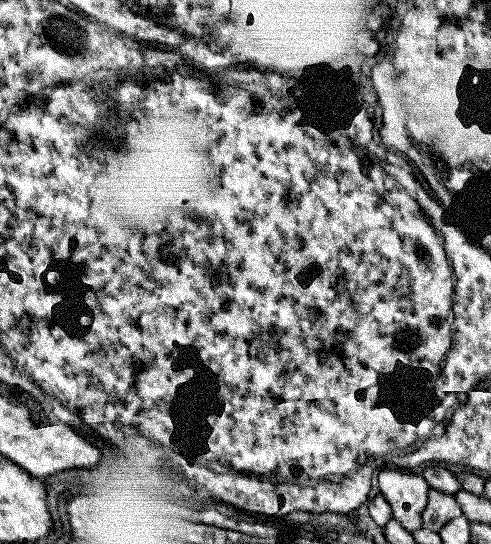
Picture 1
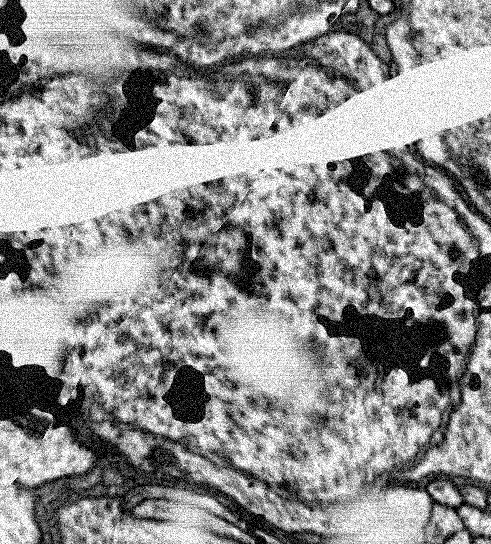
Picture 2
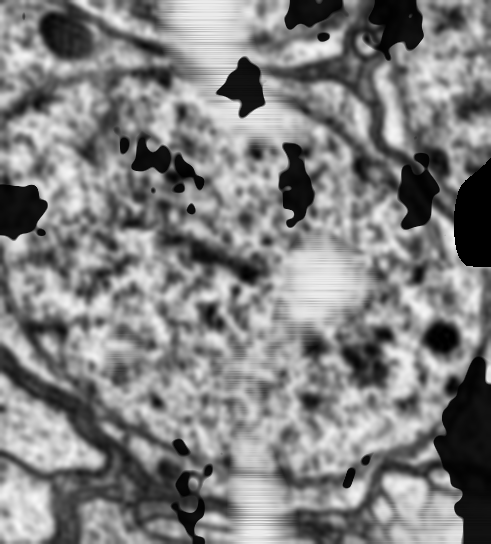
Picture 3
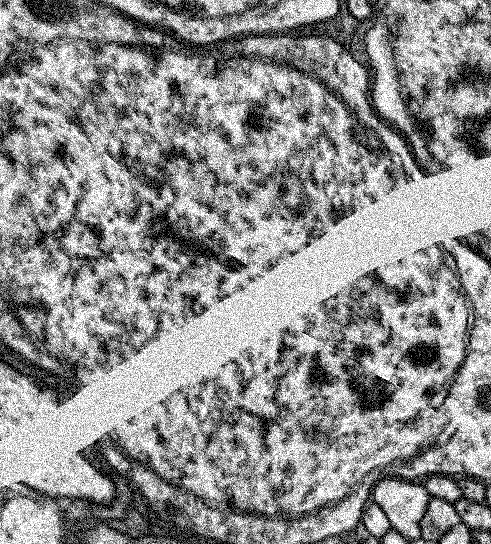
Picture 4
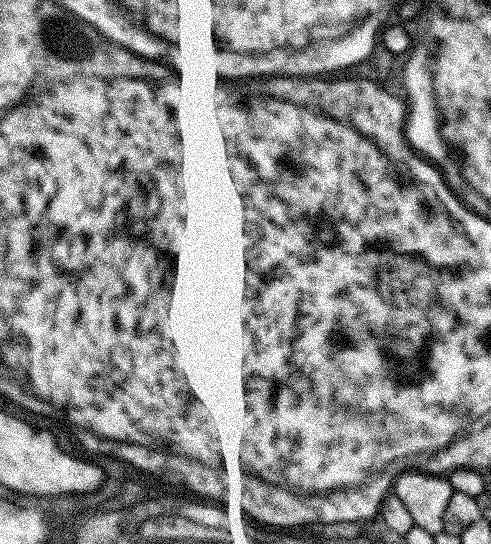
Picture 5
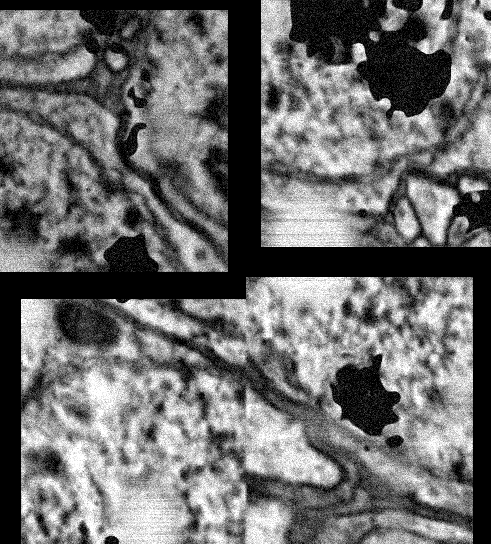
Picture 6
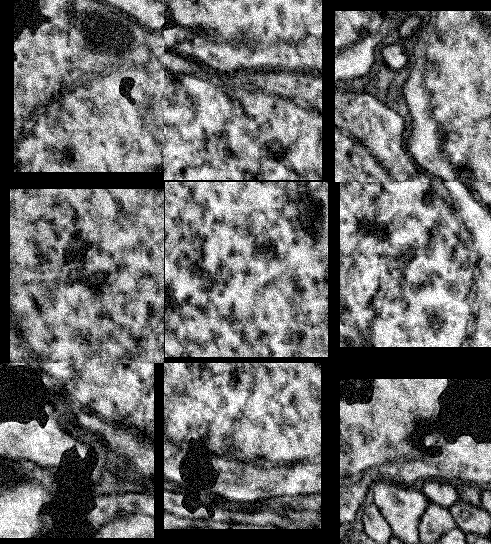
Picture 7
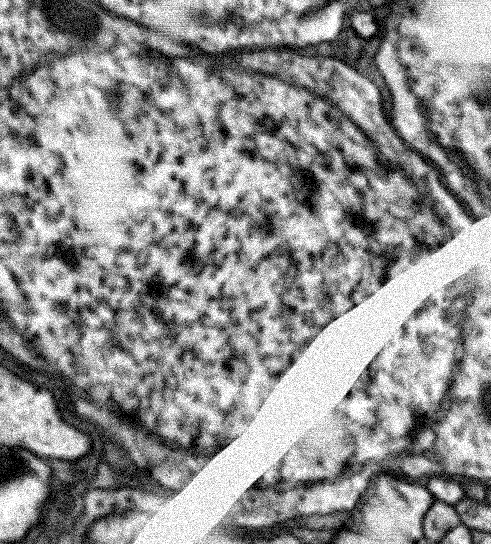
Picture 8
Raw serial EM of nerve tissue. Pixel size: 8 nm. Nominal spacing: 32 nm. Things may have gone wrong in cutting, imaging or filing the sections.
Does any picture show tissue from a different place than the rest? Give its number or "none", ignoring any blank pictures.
none

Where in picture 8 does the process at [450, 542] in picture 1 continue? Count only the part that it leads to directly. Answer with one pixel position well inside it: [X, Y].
[458, 543]

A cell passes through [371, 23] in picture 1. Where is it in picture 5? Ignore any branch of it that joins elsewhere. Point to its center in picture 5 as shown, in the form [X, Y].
[409, 9]

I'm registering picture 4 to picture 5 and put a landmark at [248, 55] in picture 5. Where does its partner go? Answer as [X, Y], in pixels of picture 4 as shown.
[221, 19]

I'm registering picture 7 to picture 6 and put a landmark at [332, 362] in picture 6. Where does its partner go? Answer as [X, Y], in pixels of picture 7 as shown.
[97, 358]

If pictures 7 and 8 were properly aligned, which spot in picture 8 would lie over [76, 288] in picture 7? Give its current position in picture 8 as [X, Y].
[54, 262]

